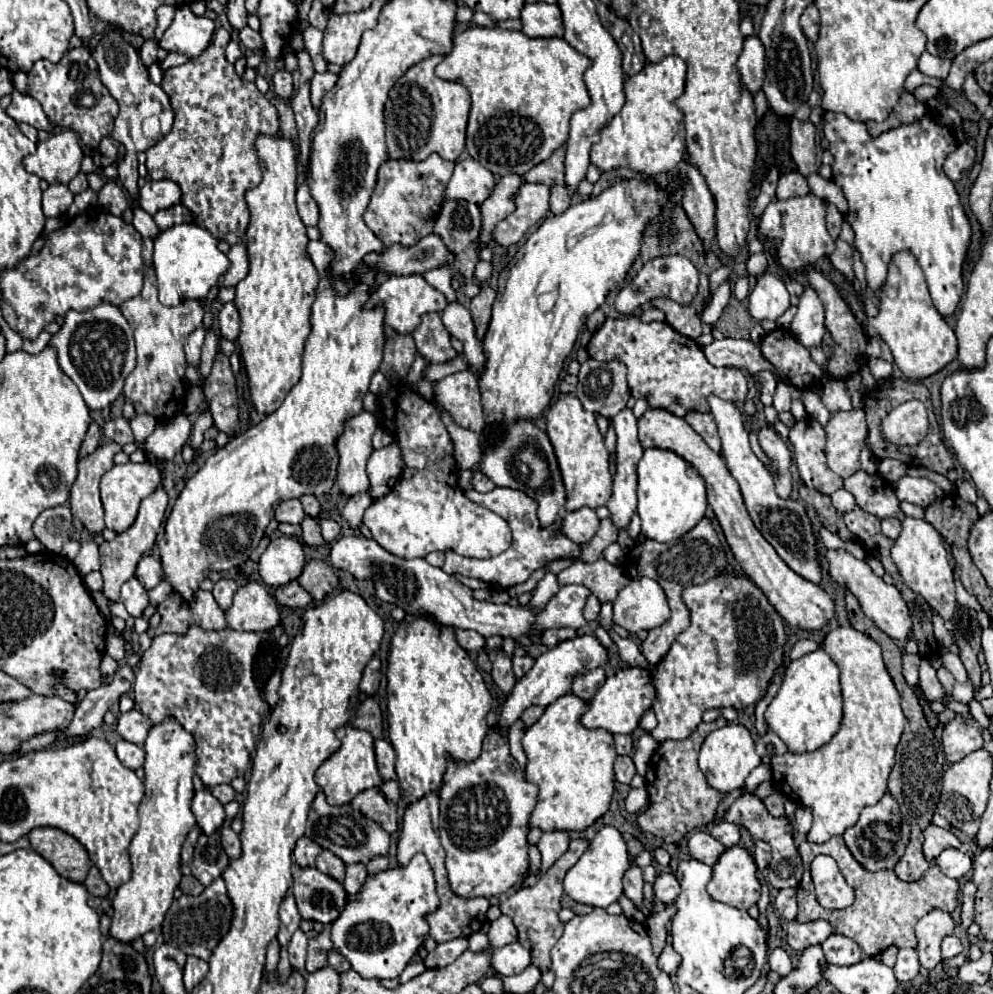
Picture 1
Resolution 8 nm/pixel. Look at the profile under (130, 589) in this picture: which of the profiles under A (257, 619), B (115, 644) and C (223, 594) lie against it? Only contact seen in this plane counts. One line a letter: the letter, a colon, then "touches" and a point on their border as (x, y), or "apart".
A: apart
B: apart
C: apart

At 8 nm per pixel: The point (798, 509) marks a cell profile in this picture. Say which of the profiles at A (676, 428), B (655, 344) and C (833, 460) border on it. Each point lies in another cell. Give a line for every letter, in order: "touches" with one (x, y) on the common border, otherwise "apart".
A: touches (759, 530)
B: touches (719, 398)
C: apart

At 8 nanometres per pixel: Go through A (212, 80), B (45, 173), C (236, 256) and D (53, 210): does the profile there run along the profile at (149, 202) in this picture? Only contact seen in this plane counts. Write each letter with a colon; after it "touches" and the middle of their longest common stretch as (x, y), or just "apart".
A: touches (173, 182)
B: apart
C: apart
D: apart

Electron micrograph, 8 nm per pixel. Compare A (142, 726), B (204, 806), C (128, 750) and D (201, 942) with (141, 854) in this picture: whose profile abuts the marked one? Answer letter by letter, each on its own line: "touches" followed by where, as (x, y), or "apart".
A: touches (147, 735)
B: touches (191, 809)
C: touches (144, 756)
D: touches (165, 913)

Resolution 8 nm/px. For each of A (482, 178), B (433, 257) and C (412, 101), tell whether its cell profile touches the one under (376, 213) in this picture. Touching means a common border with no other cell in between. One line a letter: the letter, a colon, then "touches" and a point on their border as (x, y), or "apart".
A: touches (448, 180)
B: touches (411, 245)
C: touches (423, 160)

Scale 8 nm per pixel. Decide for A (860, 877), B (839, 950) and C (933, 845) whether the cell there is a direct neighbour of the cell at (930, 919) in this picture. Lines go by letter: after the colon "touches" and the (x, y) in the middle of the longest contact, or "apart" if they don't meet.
A: touches (922, 916)
B: apart
C: apart

